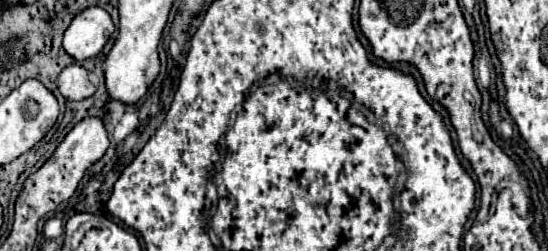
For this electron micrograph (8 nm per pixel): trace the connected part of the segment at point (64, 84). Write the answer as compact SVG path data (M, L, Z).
M71 64L63 68L57 86L67 100L83 100L95 94L95 86L89 80L89 72L81 64Z

